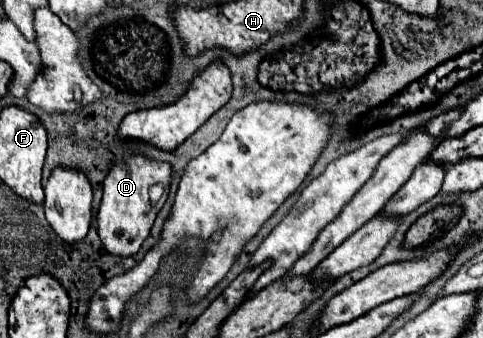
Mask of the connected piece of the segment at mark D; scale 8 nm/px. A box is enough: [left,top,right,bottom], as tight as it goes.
[98,155,172,257]

